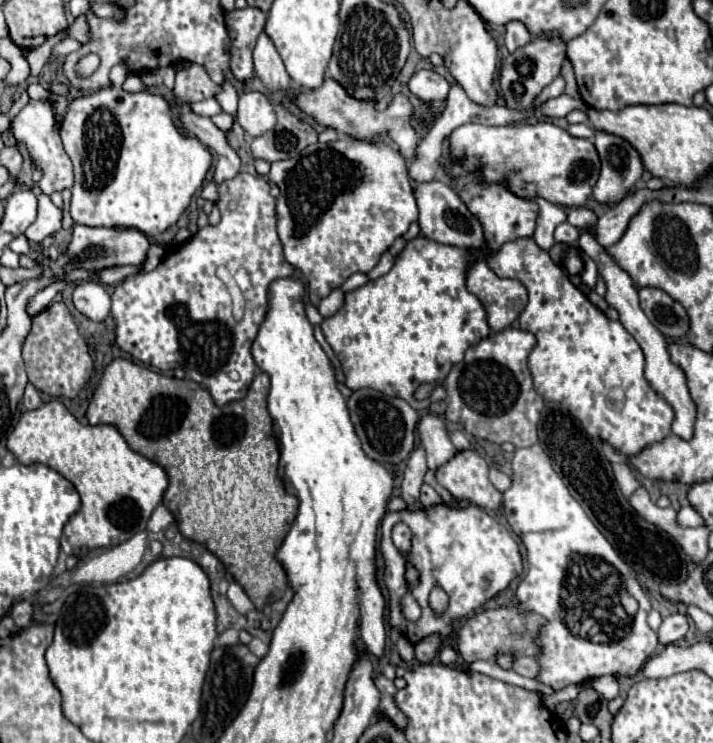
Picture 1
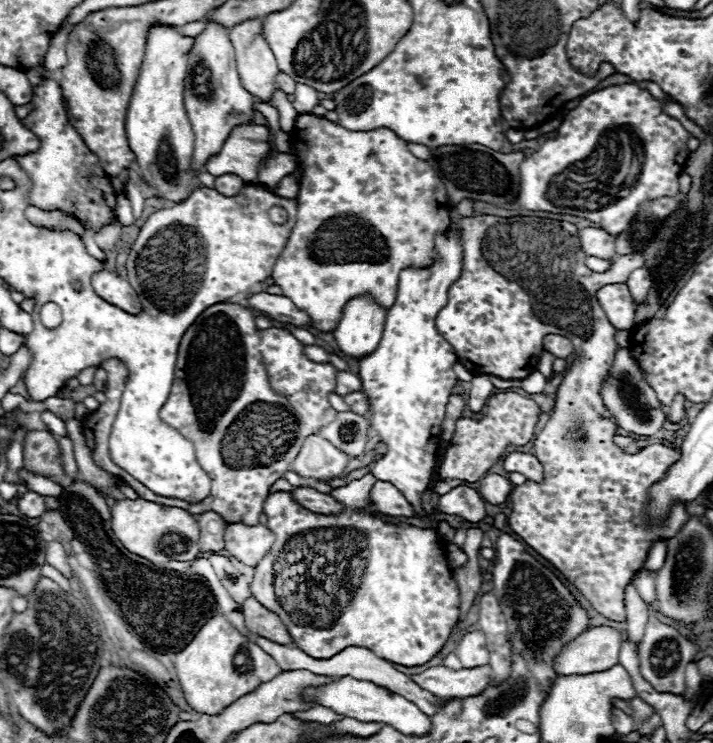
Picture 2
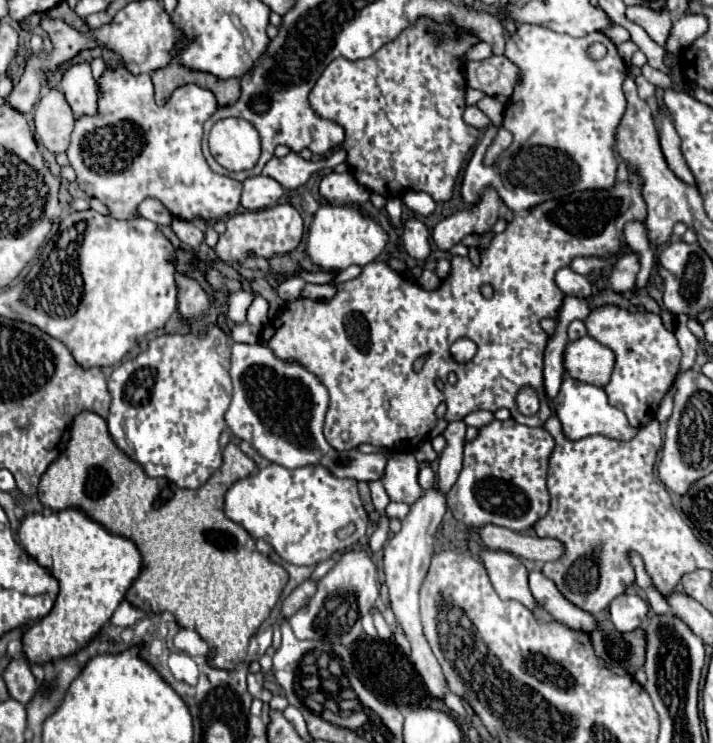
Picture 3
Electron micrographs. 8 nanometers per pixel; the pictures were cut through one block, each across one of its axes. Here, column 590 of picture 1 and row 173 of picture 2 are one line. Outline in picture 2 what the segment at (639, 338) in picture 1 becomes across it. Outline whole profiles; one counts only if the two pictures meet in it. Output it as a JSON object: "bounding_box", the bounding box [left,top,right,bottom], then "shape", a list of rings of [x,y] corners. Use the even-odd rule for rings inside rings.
{"bounding_box":[206,124,270,184],"shape":[[[242,124],[242,126],[234,128],[230,138],[224,142],[220,154],[212,156],[206,162],[206,172],[210,172],[212,176],[222,176],[222,174],[232,172],[232,174],[240,176],[246,184],[256,184],[258,168],[270,156],[268,136],[270,136],[270,130],[266,126],[258,126],[258,124]]]}

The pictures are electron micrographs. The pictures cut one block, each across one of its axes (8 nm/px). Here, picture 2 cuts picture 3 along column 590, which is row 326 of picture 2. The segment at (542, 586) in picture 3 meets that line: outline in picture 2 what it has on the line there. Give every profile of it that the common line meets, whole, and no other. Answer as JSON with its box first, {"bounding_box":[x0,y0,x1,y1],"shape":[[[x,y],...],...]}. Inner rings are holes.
{"bounding_box":[596,284,636,330],"shape":[[[608,284],[596,292],[596,298],[616,330],[630,330],[634,326],[636,306],[626,284]]]}

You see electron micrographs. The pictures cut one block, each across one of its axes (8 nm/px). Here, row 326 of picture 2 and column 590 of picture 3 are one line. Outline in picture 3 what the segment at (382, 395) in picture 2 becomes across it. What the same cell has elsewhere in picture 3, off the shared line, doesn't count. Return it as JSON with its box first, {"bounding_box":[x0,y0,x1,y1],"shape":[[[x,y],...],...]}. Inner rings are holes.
{"bounding_box":[554,374,638,440],"shape":[[[564,374],[560,392],[554,400],[554,410],[562,422],[562,430],[568,440],[580,440],[580,438],[594,436],[594,434],[614,438],[614,440],[632,440],[638,432],[638,428],[628,424],[628,418],[622,410],[608,404],[608,396],[606,396],[604,388],[586,384],[580,380],[572,380],[568,374]]]}

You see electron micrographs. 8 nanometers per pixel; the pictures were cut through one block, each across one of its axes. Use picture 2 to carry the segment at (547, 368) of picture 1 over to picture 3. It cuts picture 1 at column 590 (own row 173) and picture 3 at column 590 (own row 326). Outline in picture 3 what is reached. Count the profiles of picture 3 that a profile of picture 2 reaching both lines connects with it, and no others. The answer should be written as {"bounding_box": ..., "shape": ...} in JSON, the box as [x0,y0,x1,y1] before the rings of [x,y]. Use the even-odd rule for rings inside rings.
{"bounding_box":[586,306,682,426],"shape":[[[602,306],[592,310],[586,318],[586,328],[592,338],[612,348],[616,354],[612,378],[604,386],[610,404],[622,410],[632,426],[646,426],[654,418],[658,404],[674,384],[674,378],[680,370],[682,352],[674,334],[664,328],[658,314],[632,314],[616,306]]]}

